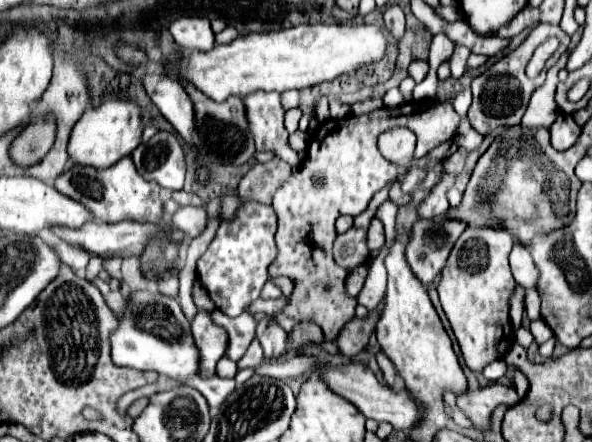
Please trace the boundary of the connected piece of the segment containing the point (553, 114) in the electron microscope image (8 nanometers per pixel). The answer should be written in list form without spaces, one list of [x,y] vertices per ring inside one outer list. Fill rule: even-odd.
[[[565,53],[559,59],[559,63],[547,71],[545,83],[533,91],[529,107],[521,119],[521,127],[545,127],[545,129],[549,129],[553,125],[553,121],[557,119],[559,109],[555,105],[553,95],[555,95],[555,87],[557,87],[557,73],[565,67],[567,57],[569,57],[569,53]]]

